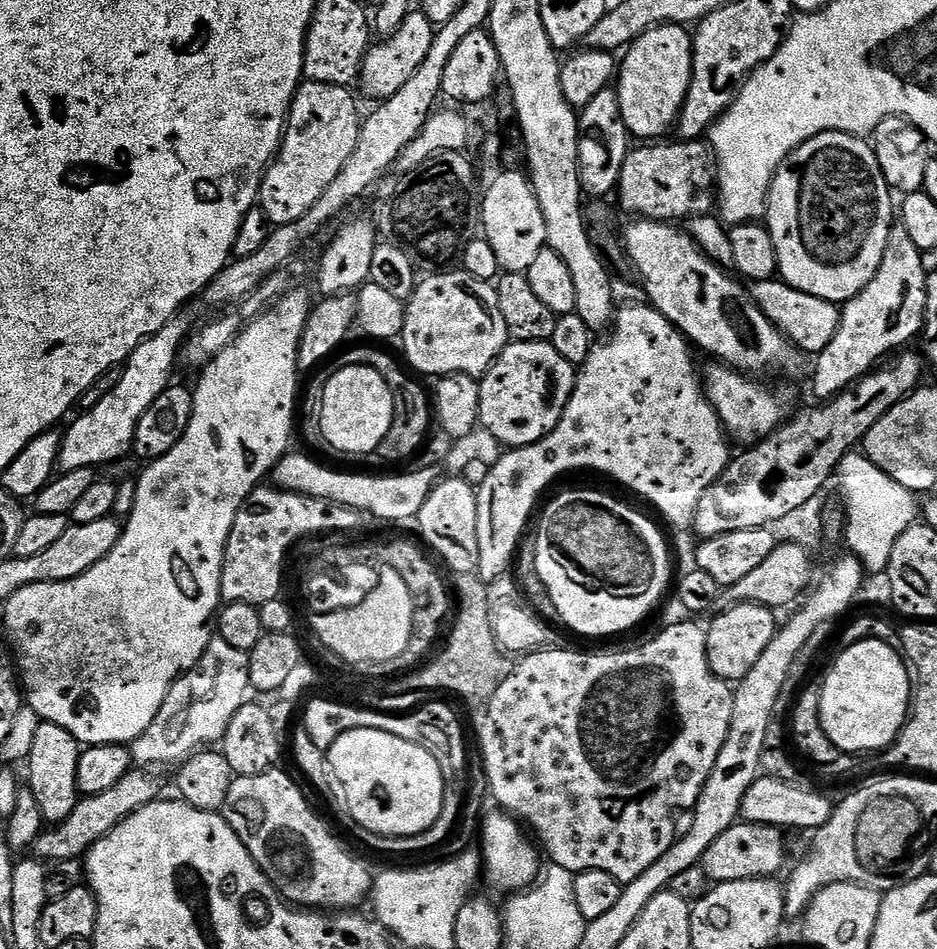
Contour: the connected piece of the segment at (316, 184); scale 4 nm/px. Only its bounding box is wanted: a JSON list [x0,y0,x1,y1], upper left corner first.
[258,80,362,225]

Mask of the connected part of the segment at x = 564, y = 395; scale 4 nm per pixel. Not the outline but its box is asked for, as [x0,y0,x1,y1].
[479,342,577,449]

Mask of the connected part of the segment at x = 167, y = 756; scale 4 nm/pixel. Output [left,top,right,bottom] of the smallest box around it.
[132,638,249,770]

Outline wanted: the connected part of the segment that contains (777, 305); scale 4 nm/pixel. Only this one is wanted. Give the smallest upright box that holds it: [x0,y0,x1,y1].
[750,278,841,354]

